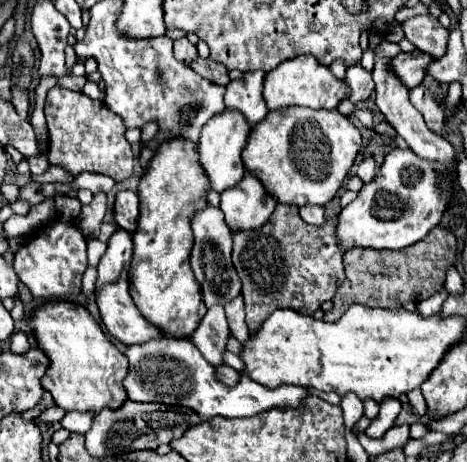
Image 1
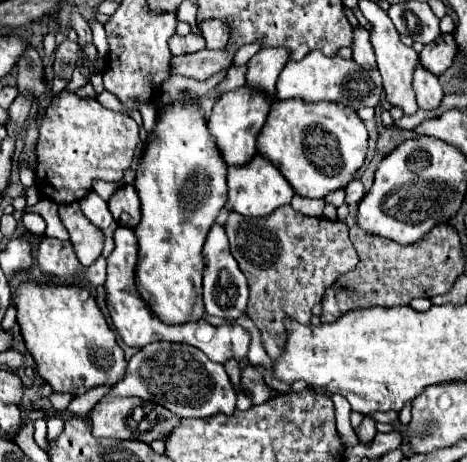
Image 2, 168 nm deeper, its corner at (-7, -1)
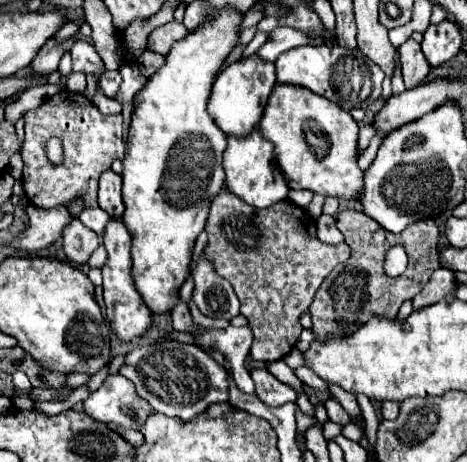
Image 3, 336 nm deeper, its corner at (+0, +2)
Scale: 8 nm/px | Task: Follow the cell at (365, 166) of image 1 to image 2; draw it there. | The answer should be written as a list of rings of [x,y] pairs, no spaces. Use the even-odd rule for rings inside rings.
[[[359,178],[349,182],[345,190],[347,190],[347,198],[345,198],[347,204],[357,204],[365,196],[365,188],[363,188],[363,182]]]

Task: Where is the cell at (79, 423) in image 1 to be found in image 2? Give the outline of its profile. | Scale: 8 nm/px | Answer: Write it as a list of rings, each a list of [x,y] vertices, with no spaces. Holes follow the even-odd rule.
[[[153,342],[141,348],[129,360],[125,378],[115,384],[105,396],[135,396],[163,404],[181,418],[211,418],[217,414],[231,416],[237,408],[237,392],[223,364],[211,362],[199,348],[177,342]]]

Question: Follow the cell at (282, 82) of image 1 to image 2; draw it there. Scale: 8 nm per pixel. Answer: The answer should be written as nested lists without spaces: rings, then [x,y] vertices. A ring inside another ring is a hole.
[[[319,50],[309,52],[299,62],[289,60],[277,80],[277,100],[289,100],[289,98],[301,98],[307,102],[325,100],[349,106],[353,110],[359,110],[361,106],[377,106],[381,92],[383,86],[379,72],[363,72],[363,68],[355,64],[355,60],[343,60],[341,56],[327,58]]]

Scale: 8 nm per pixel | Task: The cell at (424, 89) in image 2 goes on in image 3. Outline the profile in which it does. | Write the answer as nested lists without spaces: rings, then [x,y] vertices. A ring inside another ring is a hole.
[[[408,39],[404,41],[400,47],[400,63],[402,63],[402,75],[404,75],[404,85],[406,89],[414,89],[418,87],[428,71],[430,71],[430,63],[426,61],[422,49],[420,49],[420,43],[416,43],[414,39]]]

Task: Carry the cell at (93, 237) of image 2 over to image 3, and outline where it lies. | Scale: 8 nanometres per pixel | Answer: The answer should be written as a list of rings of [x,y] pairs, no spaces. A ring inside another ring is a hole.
[[[78,217],[64,229],[64,253],[72,263],[86,263],[94,249],[100,245],[100,239],[94,231],[84,227]]]

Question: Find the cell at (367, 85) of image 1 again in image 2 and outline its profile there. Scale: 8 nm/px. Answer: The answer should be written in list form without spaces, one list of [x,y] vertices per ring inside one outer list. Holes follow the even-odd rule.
[[[355,28],[355,44],[353,44],[353,60],[363,70],[377,70],[375,52],[369,40],[369,32],[365,28]]]

